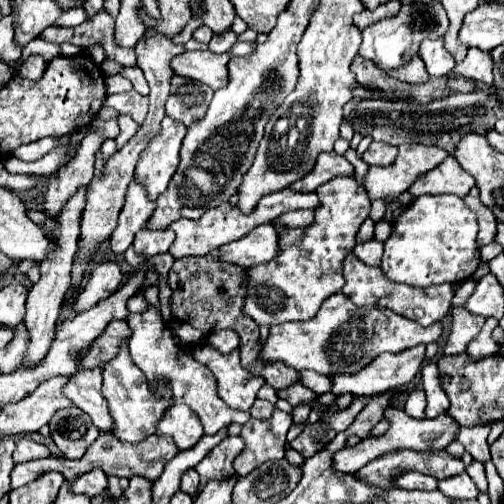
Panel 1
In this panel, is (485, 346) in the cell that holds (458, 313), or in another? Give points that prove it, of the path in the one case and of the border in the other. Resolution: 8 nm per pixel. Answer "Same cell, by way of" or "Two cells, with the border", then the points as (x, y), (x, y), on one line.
Two cells, with the border (466, 351), (468, 345), (480, 334), (481, 328), (483, 327), (483, 324), (485, 323), (486, 319)

